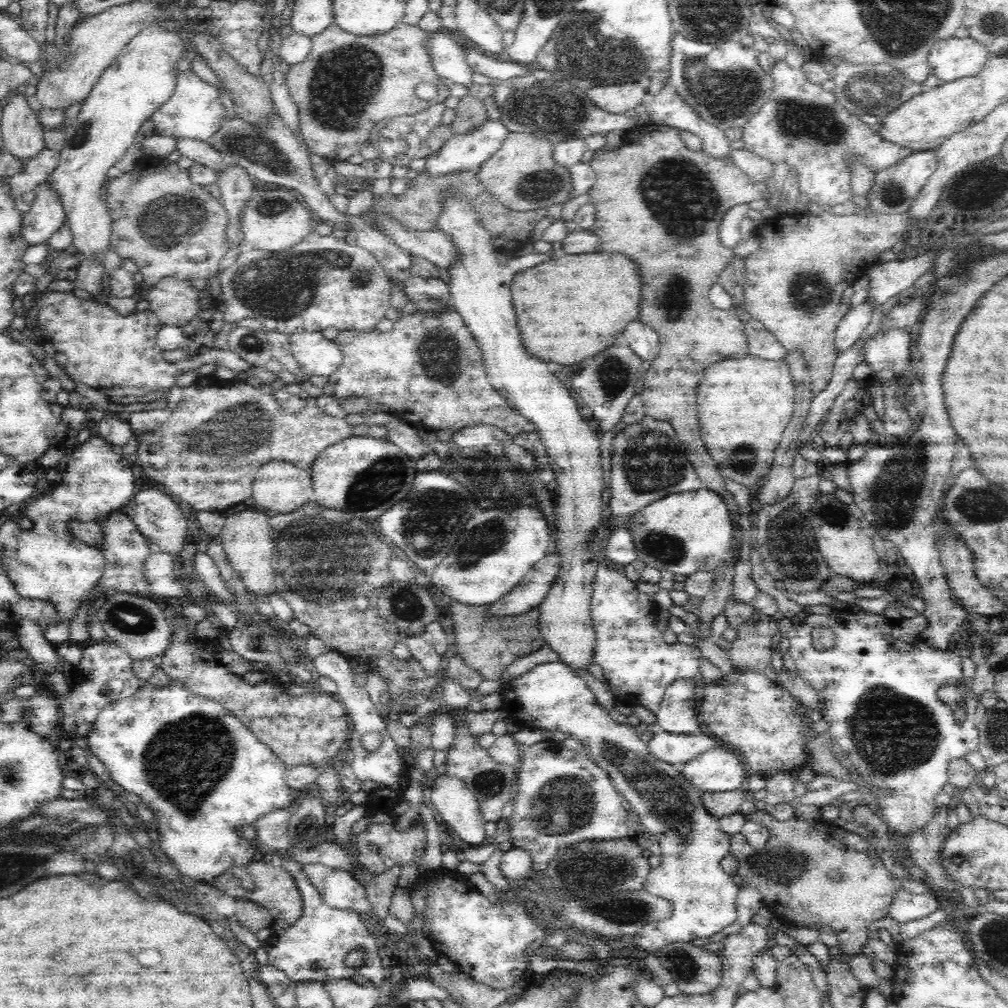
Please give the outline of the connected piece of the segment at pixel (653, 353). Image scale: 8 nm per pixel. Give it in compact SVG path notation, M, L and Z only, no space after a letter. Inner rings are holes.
M634 320L626 328L623 344L628 346L641 362L654 362L658 358L658 336L641 320Z

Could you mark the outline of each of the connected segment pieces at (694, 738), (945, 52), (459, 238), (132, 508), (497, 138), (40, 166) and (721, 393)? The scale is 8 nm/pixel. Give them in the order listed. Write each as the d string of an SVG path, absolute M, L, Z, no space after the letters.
M660 730L654 734L648 746L654 759L664 760L664 763L680 768L702 753L717 748L719 744L716 737L702 730L692 734Z
M972 37L940 40L930 50L928 64L938 84L975 76L990 58L988 50Z
M450 194L446 210L442 212L438 220L440 231L452 234L454 243L458 244L458 262L451 267L448 272L451 275L452 284L448 286L453 295L455 310L465 325L470 330L470 335L478 344L482 352L482 364L486 368L486 378L488 384L502 397L506 405L516 410L516 413L524 416L534 425L534 431L544 443L545 453L548 456L548 463L553 472L553 481L550 489L553 491L551 502L553 504L552 520L553 541L556 547L556 555L560 566L556 573L554 582L548 587L544 598L539 602L540 616L539 629L546 640L562 658L563 662L575 671L575 667L581 666L586 670L589 662L593 662L593 648L595 632L591 621L591 598L598 570L599 556L595 553L596 540L598 540L598 530L602 526L602 490L604 490L604 479L602 478L602 465L600 464L600 434L590 427L579 412L580 403L571 388L566 388L562 380L548 368L548 364L536 356L530 356L526 346L522 344L520 328L518 328L518 316L513 306L511 296L511 283L516 274L526 268L532 268L540 262L555 259L558 256L566 255L564 249L548 251L545 253L530 253L523 258L514 258L506 266L497 263L495 256L499 250L489 243L487 232L477 223L477 216L473 208L459 196Z
M156 488L150 490L140 490L131 501L122 508L133 520L134 526L156 546L156 549L164 553L175 556L183 550L186 540L186 518L182 514L180 507L169 494L160 492Z
M486 120L466 132L452 135L438 152L427 158L425 168L432 174L448 174L463 170L473 170L478 173L482 164L502 148L508 134L508 129L499 120Z
M48 148L38 156L24 163L24 170L14 178L2 178L10 185L11 194L18 202L24 202L24 194L33 192L37 186L48 179L60 164L60 152Z
M746 353L728 357L706 367L696 390L696 405L701 439L723 478L745 484L758 483L769 471L780 436L794 415L794 382L785 359L766 360Z

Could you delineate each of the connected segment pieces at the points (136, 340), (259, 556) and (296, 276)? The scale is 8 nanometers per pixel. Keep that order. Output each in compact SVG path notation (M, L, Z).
M48 291L38 302L36 323L44 340L54 344L56 362L76 383L83 383L89 388L102 392L111 401L128 403L154 397L166 400L176 384L178 368L176 364L164 359L163 351L156 343L156 325L158 318L149 309L144 313L122 317L106 302L88 300L80 292Z
M243 510L226 517L222 526L221 544L229 563L238 572L244 585L254 595L270 595L276 592L275 572L270 565L275 548L270 517L264 511Z
M316 232L306 236L306 240L298 244L298 246L294 246L294 248L282 252L259 251L245 247L236 261L234 261L233 265L220 276L222 276L222 278L220 278L220 290L222 290L222 299L225 305L226 322L240 324L242 320L252 319L255 320L264 331L284 334L288 338L299 333L322 333L324 330L327 330L326 328L333 328L336 330L336 333L345 331L356 333L373 332L377 330L376 326L378 326L378 322L384 320L386 312L391 308L390 299L393 283L386 277L382 265L378 264L375 256L372 256L372 254L364 250L361 246L348 245L332 235L322 236Z

